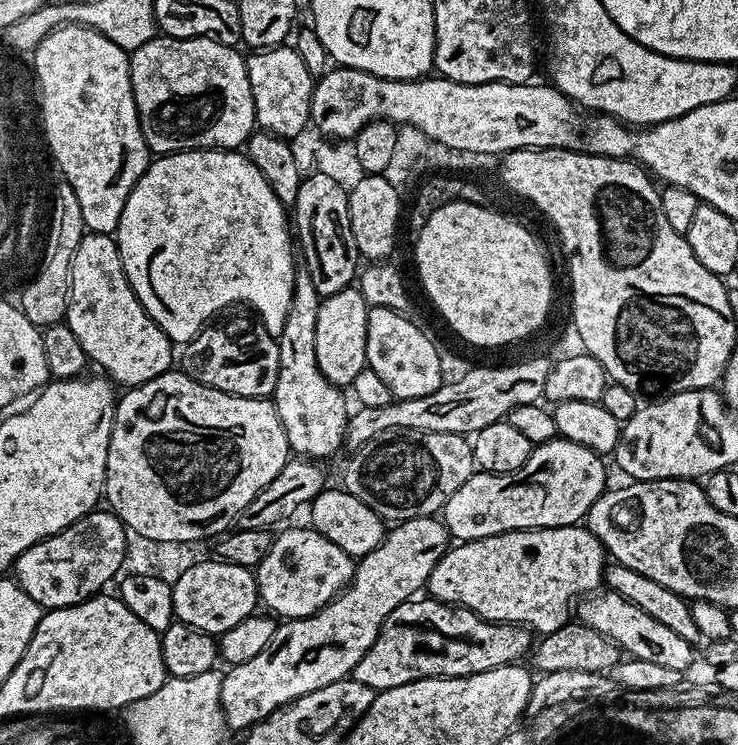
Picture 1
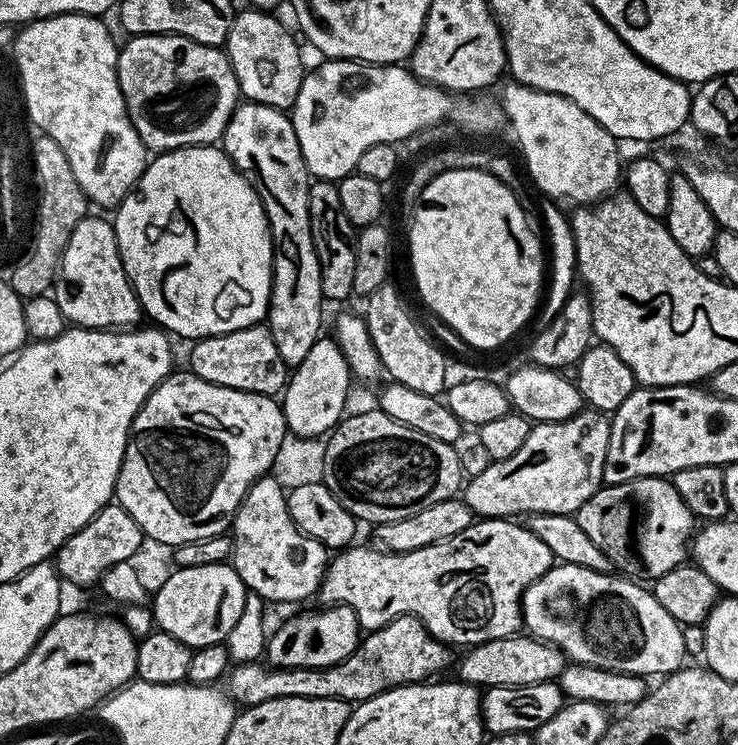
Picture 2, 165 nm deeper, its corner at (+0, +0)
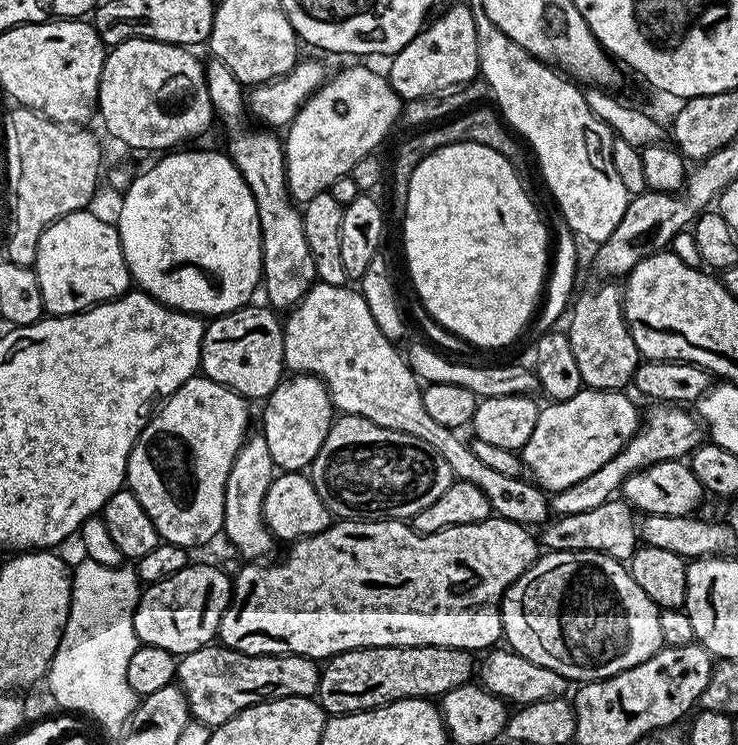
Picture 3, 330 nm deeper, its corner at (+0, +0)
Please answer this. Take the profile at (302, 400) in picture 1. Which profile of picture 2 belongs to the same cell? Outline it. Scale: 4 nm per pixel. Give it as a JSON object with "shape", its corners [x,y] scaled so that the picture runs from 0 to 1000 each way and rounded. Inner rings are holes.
{"shape":[[[327,137],[321,140],[301,184],[304,204],[314,213],[320,227],[341,246],[358,278],[363,307],[369,315],[369,393],[363,401],[360,438],[377,464],[377,475],[392,497],[402,494],[420,475],[420,464],[435,455],[434,428],[439,419],[434,412],[442,408],[436,395],[436,373],[431,357],[431,341],[425,336],[425,319],[420,309],[417,281],[417,224],[404,196],[404,180],[398,180],[394,154],[389,149],[367,145],[359,140]]]}

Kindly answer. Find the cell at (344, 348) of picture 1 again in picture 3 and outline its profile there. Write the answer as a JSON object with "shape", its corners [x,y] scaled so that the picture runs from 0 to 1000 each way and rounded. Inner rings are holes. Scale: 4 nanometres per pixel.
{"shape":[[[396,502],[389,507],[379,511],[379,517],[367,526],[363,532],[358,548],[358,574],[355,574],[355,583],[360,588],[360,599],[366,599],[366,615],[374,621],[375,630],[386,634],[405,634],[416,630],[421,624],[423,616],[431,609],[431,604],[436,604],[436,593],[442,593],[442,583],[447,577],[453,562],[453,549],[450,546],[450,536],[444,528],[444,519],[439,515],[439,511],[432,505],[419,505],[416,502]]]}

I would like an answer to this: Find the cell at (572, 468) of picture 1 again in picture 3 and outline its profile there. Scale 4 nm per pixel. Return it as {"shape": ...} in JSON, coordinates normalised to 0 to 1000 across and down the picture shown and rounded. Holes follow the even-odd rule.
{"shape":[[[790,519],[778,534],[738,541],[729,556],[724,583],[718,583],[707,603],[714,638],[738,662],[747,663],[816,631],[854,593],[867,572],[869,549],[862,549],[863,538],[851,529],[846,523],[828,526]]]}

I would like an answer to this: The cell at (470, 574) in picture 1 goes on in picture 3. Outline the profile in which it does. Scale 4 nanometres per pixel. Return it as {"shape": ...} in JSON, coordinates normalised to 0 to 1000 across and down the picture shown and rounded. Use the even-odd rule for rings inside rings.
{"shape":[[[489,695],[486,698],[467,698],[462,697],[459,701],[453,701],[446,706],[440,714],[432,714],[424,719],[411,719],[408,725],[400,726],[394,732],[396,736],[385,748],[381,749],[375,757],[358,757],[363,754],[336,754],[329,760],[331,764],[325,769],[318,769],[314,781],[314,807],[309,809],[309,817],[301,824],[301,835],[298,836],[298,847],[295,850],[297,863],[302,864],[305,870],[317,872],[318,875],[327,875],[328,878],[339,878],[340,881],[417,881],[425,887],[439,889],[451,881],[463,878],[465,875],[472,875],[477,870],[549,870],[550,867],[610,867],[611,870],[629,870],[637,877],[649,877],[649,870],[656,870],[654,872],[665,871],[668,867],[676,866],[680,859],[680,850],[683,847],[683,836],[678,828],[678,807],[682,805],[684,795],[692,784],[698,781],[710,769],[711,765],[720,762],[722,757],[726,756],[729,750],[729,725],[725,718],[720,719],[717,710],[709,703],[702,701],[691,701],[690,698],[680,698],[676,695],[663,695],[648,701],[646,703],[617,703],[608,709],[600,709],[592,714],[562,714],[558,710],[557,702],[534,698],[530,695]]]}

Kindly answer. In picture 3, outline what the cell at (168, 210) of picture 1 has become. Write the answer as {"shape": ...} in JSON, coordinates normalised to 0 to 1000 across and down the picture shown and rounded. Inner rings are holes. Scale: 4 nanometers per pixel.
{"shape":[[[233,201],[226,207],[218,208],[213,220],[206,220],[191,236],[184,236],[167,254],[168,270],[163,274],[163,295],[160,305],[163,309],[163,323],[165,325],[165,341],[171,346],[175,372],[187,380],[188,391],[198,392],[207,397],[215,408],[224,408],[226,413],[236,413],[241,419],[259,419],[263,424],[272,427],[291,427],[304,424],[308,419],[316,419],[332,412],[336,403],[355,381],[355,366],[358,362],[358,348],[352,334],[352,294],[350,282],[344,271],[344,260],[339,250],[328,239],[322,223],[314,216],[314,211],[298,204],[244,204],[249,201]]]}

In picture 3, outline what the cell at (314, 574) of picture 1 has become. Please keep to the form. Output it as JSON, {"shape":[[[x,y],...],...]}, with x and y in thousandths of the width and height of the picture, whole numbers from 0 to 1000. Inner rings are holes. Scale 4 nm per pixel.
{"shape":[[[341,583],[332,589],[317,615],[317,626],[312,626],[312,636],[306,642],[306,663],[304,664],[304,707],[302,718],[327,741],[336,754],[347,754],[367,738],[371,721],[358,705],[355,679],[360,668],[360,658],[366,658],[366,647],[375,638],[374,621],[366,615],[366,599],[360,599],[356,583]]]}

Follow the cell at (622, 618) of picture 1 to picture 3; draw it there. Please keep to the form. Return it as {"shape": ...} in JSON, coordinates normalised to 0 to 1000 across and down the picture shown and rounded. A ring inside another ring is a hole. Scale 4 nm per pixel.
{"shape":[[[795,738],[790,741],[738,740],[720,762],[711,765],[690,787],[682,805],[678,807],[678,828],[683,836],[680,854],[687,868],[707,883],[718,883],[718,889],[729,889],[729,894],[740,894],[740,899],[756,899],[756,905],[762,905],[772,915],[820,913],[843,899],[854,899],[854,894],[864,894],[864,889],[875,889],[875,883],[885,881],[893,870],[901,868],[897,856],[897,840],[892,840],[894,823],[896,817],[877,800],[870,788],[864,787],[852,764],[841,753],[832,750],[831,746],[824,746],[818,741],[799,741]]]}

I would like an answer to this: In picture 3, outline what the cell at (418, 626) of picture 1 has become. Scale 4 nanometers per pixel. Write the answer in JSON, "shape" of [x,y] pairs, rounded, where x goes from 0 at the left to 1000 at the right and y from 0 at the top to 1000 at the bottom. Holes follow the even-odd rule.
{"shape":[[[297,862],[243,882],[237,917],[251,929],[259,965],[294,977],[328,953],[377,937],[427,936],[435,893],[417,881],[340,881],[305,870]]]}

